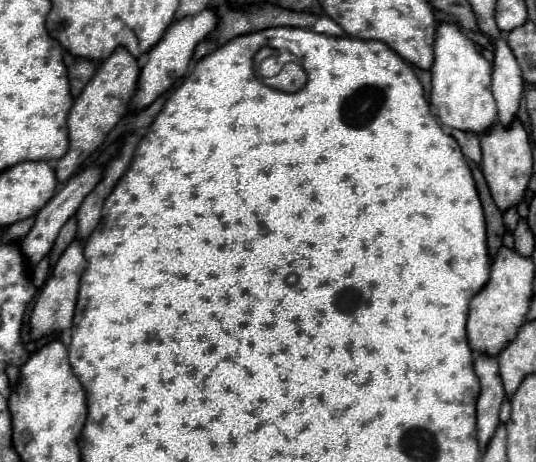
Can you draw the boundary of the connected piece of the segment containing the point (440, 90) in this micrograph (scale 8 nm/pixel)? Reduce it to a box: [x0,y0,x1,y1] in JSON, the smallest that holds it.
[430,24,498,134]

